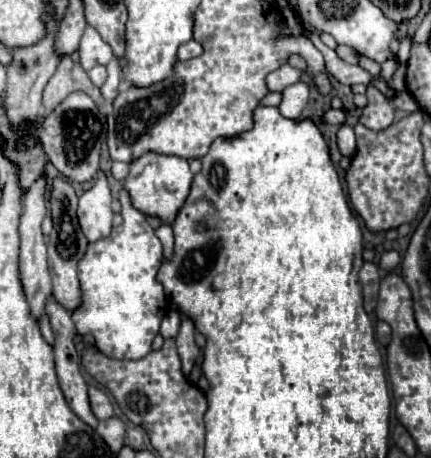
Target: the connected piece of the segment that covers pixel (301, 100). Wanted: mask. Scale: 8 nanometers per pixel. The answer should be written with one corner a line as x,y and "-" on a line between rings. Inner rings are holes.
297,82
293,86
287,86
283,90
283,102
279,104
279,110
285,118
299,118
301,110
305,108
307,100
309,100
309,92
311,86
305,82

